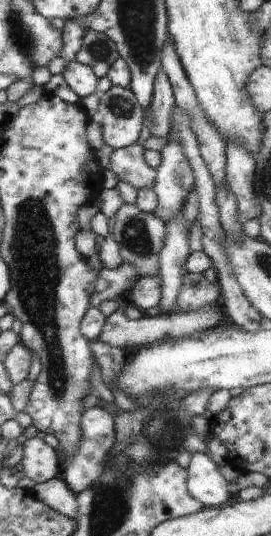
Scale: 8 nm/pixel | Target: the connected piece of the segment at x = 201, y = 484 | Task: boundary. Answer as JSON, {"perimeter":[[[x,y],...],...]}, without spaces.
{"perimeter":[[[192,453],[187,470],[187,491],[207,508],[221,507],[229,496],[229,483],[206,453]]]}

